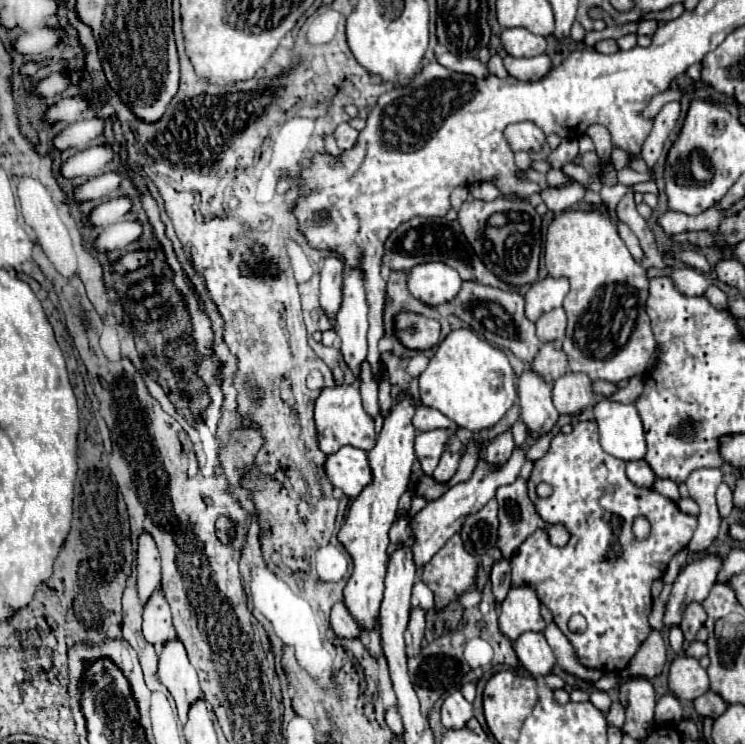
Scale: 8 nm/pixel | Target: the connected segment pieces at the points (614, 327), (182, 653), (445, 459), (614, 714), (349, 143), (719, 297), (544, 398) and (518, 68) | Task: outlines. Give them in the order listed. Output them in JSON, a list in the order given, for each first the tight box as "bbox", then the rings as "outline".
[{"bbox":[544,206,656,382],"outline":[[[608,206],[608,212],[602,212],[598,208],[592,208],[592,210],[566,210],[566,212],[558,214],[550,222],[550,226],[548,226],[546,246],[544,246],[544,262],[546,262],[546,268],[548,268],[548,274],[550,276],[566,276],[570,280],[570,292],[568,292],[568,296],[564,300],[564,310],[566,310],[566,316],[568,316],[568,328],[566,328],[566,336],[564,336],[564,352],[568,354],[570,370],[572,372],[584,372],[584,374],[590,376],[590,380],[602,378],[602,380],[608,380],[608,382],[620,382],[620,380],[628,380],[628,378],[632,378],[636,374],[642,374],[646,370],[648,360],[650,360],[650,356],[656,350],[656,342],[654,342],[654,336],[652,336],[650,318],[648,318],[648,314],[644,310],[644,304],[646,304],[646,298],[648,298],[648,278],[644,276],[644,268],[640,264],[636,264],[636,260],[628,252],[626,244],[618,236],[616,224],[610,218],[610,214],[612,214],[610,210],[614,210],[614,208]]]},{"bbox":[158,638,202,724],"outline":[[[178,638],[164,644],[158,662],[158,676],[162,686],[166,686],[172,694],[178,708],[178,718],[184,724],[184,720],[188,720],[188,708],[202,698],[202,690],[196,670],[188,662],[186,650]]]},{"bbox":[432,436,462,484],"outline":[[[458,436],[452,438],[452,442],[446,446],[442,458],[440,458],[440,464],[438,468],[434,470],[432,478],[438,482],[438,484],[446,484],[454,474],[456,474],[456,468],[458,468],[458,462],[462,458],[462,442],[458,440]]]},{"bbox":[606,702,624,728],"outline":[[[614,702],[612,708],[610,708],[610,712],[606,714],[606,720],[612,722],[612,724],[616,724],[618,728],[622,728],[622,724],[624,724],[624,708],[618,702]]]},{"bbox":[334,124,358,150],"outline":[[[340,124],[334,132],[334,138],[340,150],[352,150],[358,140],[358,130],[354,130],[350,124]]]},{"bbox":[704,286,728,308],"outline":[[[710,286],[710,288],[704,292],[704,298],[706,298],[712,306],[716,306],[716,308],[728,308],[728,298],[726,298],[726,294],[724,294],[718,286]]]},{"bbox":[518,368,560,436],"outline":[[[528,368],[518,378],[518,398],[528,430],[536,436],[550,432],[560,416],[552,404],[552,384]]]},{"bbox":[504,54,552,80],"outline":[[[540,54],[534,58],[504,56],[504,66],[518,80],[540,80],[542,76],[546,76],[550,72],[552,60],[546,54]]]}]

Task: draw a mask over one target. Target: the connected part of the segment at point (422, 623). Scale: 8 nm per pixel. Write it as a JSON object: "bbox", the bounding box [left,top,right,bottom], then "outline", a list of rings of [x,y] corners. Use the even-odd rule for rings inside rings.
{"bbox":[410,608,426,656],"outline":[[[412,608],[410,612],[410,630],[412,630],[412,648],[413,656],[418,656],[418,650],[424,642],[424,628],[426,628],[426,612],[422,608]]]}

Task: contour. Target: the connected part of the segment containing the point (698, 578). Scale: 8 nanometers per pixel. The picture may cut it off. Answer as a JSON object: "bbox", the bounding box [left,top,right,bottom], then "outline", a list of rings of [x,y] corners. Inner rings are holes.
{"bbox":[664,556,720,626],"outline":[[[704,556],[694,562],[690,562],[674,580],[672,594],[664,608],[664,626],[680,626],[684,608],[692,602],[704,602],[710,588],[716,584],[716,574],[720,570],[720,558],[718,556]]]}

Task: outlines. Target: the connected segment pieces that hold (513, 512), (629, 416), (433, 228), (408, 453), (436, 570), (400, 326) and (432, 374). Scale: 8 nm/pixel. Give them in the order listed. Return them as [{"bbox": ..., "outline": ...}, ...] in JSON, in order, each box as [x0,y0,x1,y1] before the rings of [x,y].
[{"bbox":[496,478,542,558],"outline":[[[516,478],[516,482],[502,486],[496,492],[496,500],[500,506],[500,530],[496,546],[504,558],[512,558],[518,546],[542,526],[542,520],[528,498],[524,478]]]},{"bbox":[594,398,644,462],"outline":[[[604,398],[594,406],[594,416],[600,426],[600,444],[608,454],[626,462],[644,458],[644,430],[634,404]]]},{"bbox":[384,218,518,292],"outline":[[[414,218],[410,222],[404,222],[386,240],[384,266],[392,268],[392,270],[410,270],[416,264],[424,264],[424,262],[444,262],[450,268],[454,268],[462,280],[488,284],[488,286],[500,288],[504,292],[518,292],[518,288],[512,288],[512,284],[504,284],[504,280],[500,280],[496,274],[488,272],[484,262],[472,252],[472,246],[466,242],[464,234],[460,234],[458,230],[462,230],[458,220],[448,222],[446,218]]]},{"bbox":[338,392,418,632],"outline":[[[410,392],[398,394],[398,402],[392,406],[390,414],[384,418],[384,426],[376,446],[368,452],[368,460],[372,468],[372,484],[364,488],[360,496],[352,502],[346,522],[338,532],[338,540],[344,544],[344,548],[354,560],[354,572],[344,588],[344,604],[350,610],[350,614],[360,622],[364,632],[370,632],[374,628],[374,620],[378,616],[378,608],[384,592],[386,562],[388,562],[388,554],[386,554],[390,544],[388,530],[396,518],[398,500],[408,488],[410,468],[416,458],[414,456],[416,428],[412,424],[416,406],[418,406],[416,398]]]},{"bbox":[422,534,478,608],"outline":[[[458,534],[424,566],[422,582],[436,596],[436,608],[450,604],[458,594],[468,590],[476,578],[478,564],[472,554],[464,550]]]},{"bbox":[394,312,440,350],"outline":[[[402,312],[396,316],[394,334],[400,338],[400,342],[406,348],[430,350],[440,342],[440,324],[438,320],[432,320],[420,314]]]},{"bbox":[420,328,516,432],"outline":[[[468,328],[452,330],[444,342],[438,346],[436,354],[430,358],[428,368],[420,376],[420,402],[428,408],[436,408],[442,414],[446,414],[450,420],[456,422],[456,426],[466,428],[470,432],[480,432],[486,428],[492,428],[502,420],[502,416],[512,408],[516,400],[516,386],[514,386],[516,374],[506,358],[506,354],[500,348],[490,346],[486,340],[482,340],[478,334],[474,334]]]}]

